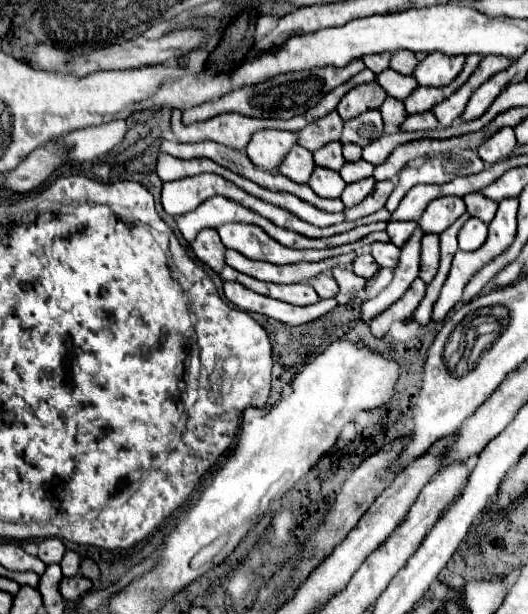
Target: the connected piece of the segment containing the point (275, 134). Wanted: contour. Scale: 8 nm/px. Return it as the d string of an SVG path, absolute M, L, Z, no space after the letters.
M259 130L247 144L247 156L257 168L273 172L279 168L279 164L289 154L295 142L297 142L297 132Z

